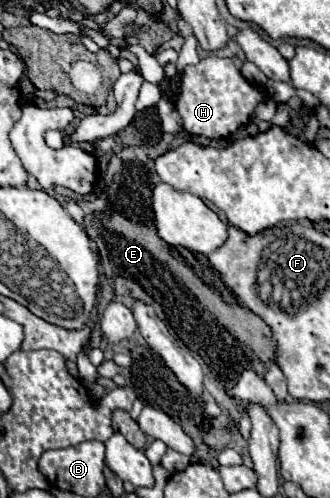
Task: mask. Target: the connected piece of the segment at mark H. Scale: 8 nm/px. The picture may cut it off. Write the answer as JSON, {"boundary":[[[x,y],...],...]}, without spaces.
{"boundary":[[[208,56],[196,66],[186,66],[182,72],[182,94],[176,100],[176,110],[182,116],[186,132],[206,138],[226,138],[250,120],[262,98],[262,92],[246,82],[230,58]]]}

